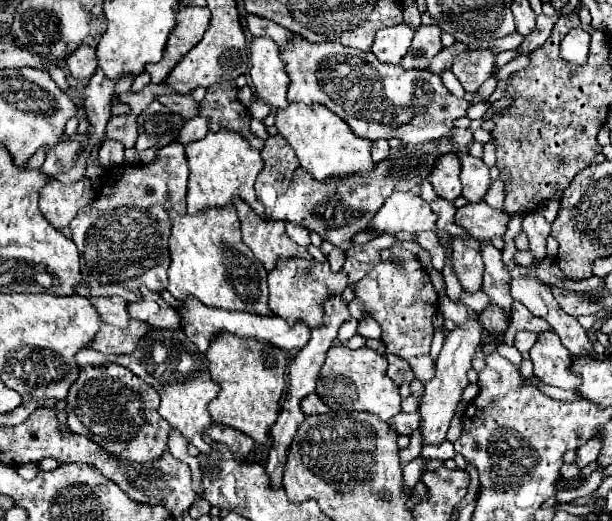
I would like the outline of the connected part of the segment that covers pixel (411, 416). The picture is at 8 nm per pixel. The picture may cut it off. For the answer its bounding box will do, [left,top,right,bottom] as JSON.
[389,412,420,435]

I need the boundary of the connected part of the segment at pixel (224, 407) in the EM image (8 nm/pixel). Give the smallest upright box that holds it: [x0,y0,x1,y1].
[207,335,287,445]

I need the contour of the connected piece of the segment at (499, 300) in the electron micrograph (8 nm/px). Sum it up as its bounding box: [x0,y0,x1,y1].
[481,243,511,311]

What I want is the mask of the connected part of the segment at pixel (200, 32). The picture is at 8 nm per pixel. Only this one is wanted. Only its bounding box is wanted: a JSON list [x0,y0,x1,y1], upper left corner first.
[145,5,211,85]

